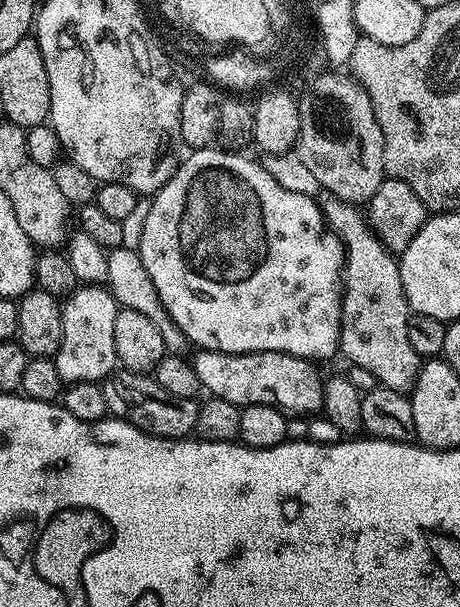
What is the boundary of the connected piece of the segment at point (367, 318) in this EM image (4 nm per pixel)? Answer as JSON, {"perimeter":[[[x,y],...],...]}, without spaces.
{"perimeter":[[[331,197],[325,200],[322,203],[324,221],[339,234],[346,256],[342,280],[339,354],[345,355],[351,366],[362,366],[372,373],[379,386],[411,392],[416,386],[422,360],[418,353],[414,353],[406,337],[410,312],[404,300],[397,256],[383,247],[359,206]]]}

